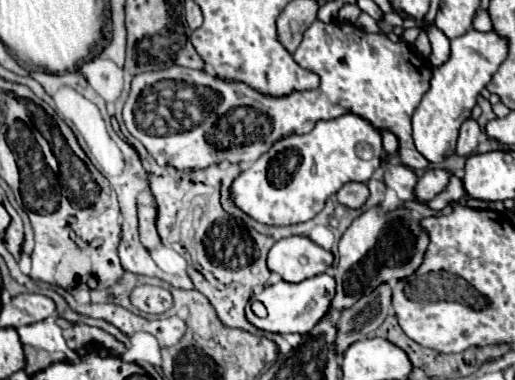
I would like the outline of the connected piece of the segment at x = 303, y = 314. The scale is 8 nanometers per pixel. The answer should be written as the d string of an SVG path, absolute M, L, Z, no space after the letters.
M318 274L318 276L308 278L304 282L298 282L298 284L288 284L288 282L280 280L278 284L272 284L268 288L264 288L256 296L256 300L260 300L266 306L268 316L266 318L258 318L258 316L254 316L250 306L246 306L246 318L248 318L250 324L254 324L256 328L260 328L264 332L306 334L328 312L328 304L330 304L330 300L334 296L334 288L336 288L336 282L328 274Z

